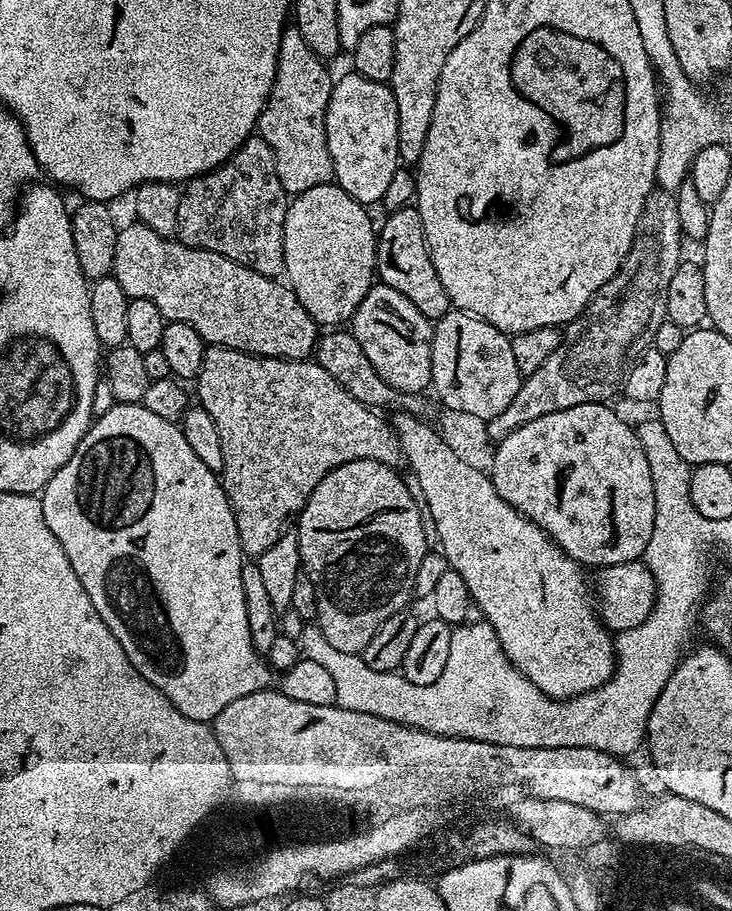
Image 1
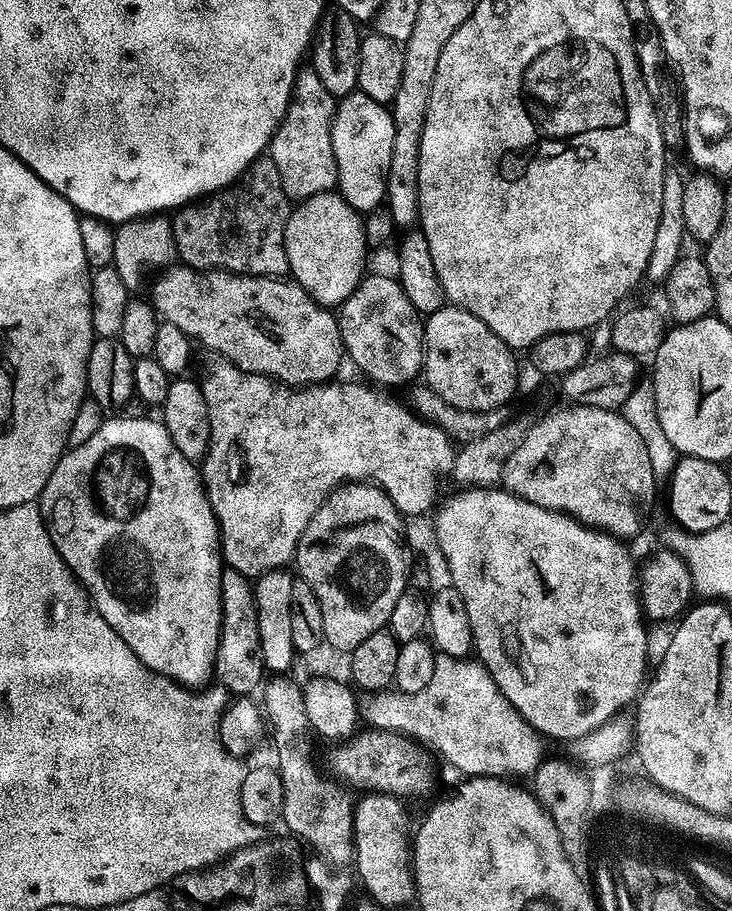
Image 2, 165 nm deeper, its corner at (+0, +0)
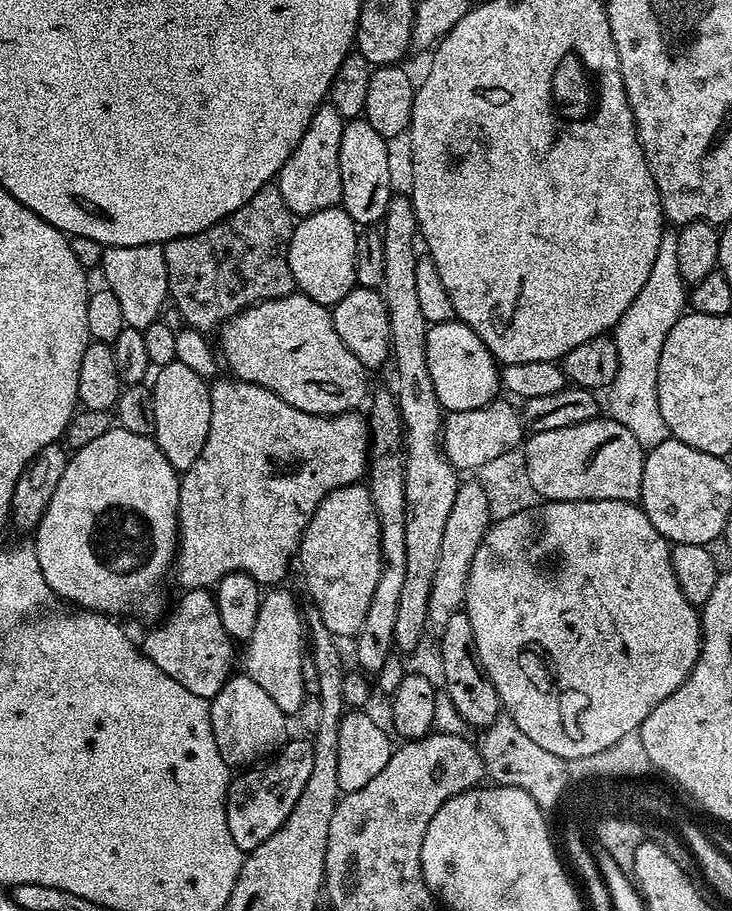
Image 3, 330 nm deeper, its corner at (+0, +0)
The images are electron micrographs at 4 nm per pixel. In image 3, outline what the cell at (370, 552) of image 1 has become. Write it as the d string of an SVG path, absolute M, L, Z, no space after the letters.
M363 483L347 484L322 498L300 540L298 564L299 560L300 568L304 571L304 584L308 587L308 596L316 603L313 604L314 611L322 618L326 630L330 630L337 638L355 637L362 630L362 622L366 622L370 598L374 598L374 589L378 586L380 573L378 514L374 510L372 495Z

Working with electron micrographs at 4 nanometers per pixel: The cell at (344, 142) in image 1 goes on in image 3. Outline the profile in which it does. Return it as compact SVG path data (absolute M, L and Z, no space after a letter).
M357 118L345 123L342 130L342 146L340 147L340 173L342 174L342 194L340 204L344 212L350 214L352 221L358 226L376 226L381 223L386 214L386 206L394 194L392 188L392 164L388 161L389 141L374 126L370 126L367 120Z

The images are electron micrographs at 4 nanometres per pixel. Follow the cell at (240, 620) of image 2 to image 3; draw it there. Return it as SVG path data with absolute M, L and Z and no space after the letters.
M190 588L183 595L184 597L177 602L176 609L145 638L144 644L142 643L142 652L150 658L150 662L154 662L154 666L158 666L158 670L166 670L166 674L170 674L174 682L182 682L182 686L186 686L190 694L198 694L203 700L211 701L234 675L234 668L232 668L234 641L228 635L226 626L222 626L216 597L209 589Z

